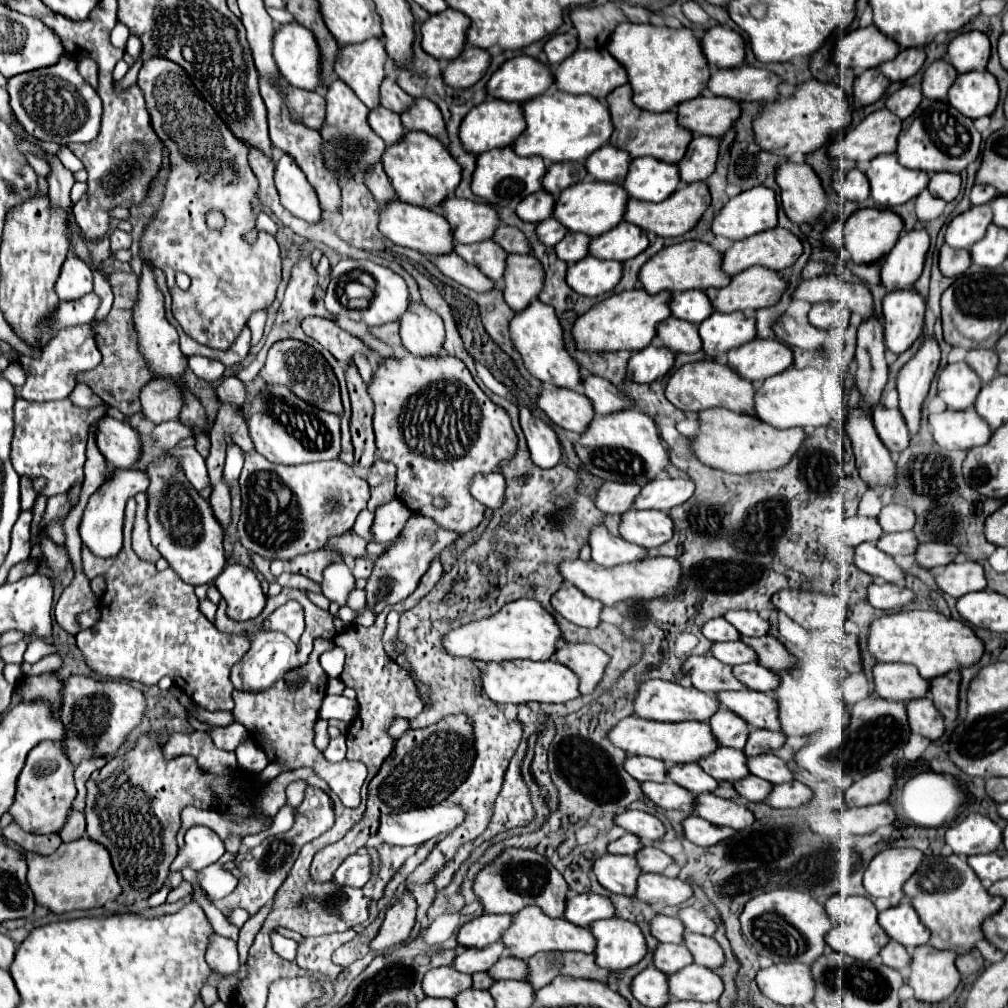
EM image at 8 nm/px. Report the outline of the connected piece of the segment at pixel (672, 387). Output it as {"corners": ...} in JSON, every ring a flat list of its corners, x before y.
{"corners":[[702,360,694,364,684,364,678,368,666,386,666,398,684,412,702,412,706,408,728,408,742,414,754,414,754,386,746,378,740,378,730,366,718,364,714,360]]}

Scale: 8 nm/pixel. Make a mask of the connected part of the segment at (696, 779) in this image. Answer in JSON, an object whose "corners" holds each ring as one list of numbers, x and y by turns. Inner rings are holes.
{"corners":[[674,764,668,768,668,778,688,788,692,794,706,794,718,788,718,780,700,770,698,764]]}

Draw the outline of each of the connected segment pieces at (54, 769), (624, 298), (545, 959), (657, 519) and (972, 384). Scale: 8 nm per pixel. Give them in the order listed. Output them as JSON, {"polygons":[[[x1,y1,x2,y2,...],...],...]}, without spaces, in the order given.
{"polygons":[[[42,740,30,750,26,758,26,764,18,776,16,798,10,808,10,814,14,816,14,820,26,832,52,834,52,832,58,832,66,824,72,800,76,798,76,788,74,788,74,778,72,778,74,766,70,764,64,752,66,748,62,746,62,742]],[[644,288,626,290,612,294,598,306,592,306,574,324,574,340,578,348,588,352,614,352,614,350,642,350,656,336,656,326,670,316,670,292,662,290,656,296,648,294]],[[540,952,532,960,526,960,530,968,528,982,536,990,550,984,556,976,606,982,612,972,596,966,594,960,596,960,594,954,584,954,584,952]],[[630,510,622,516,620,534,624,540,650,550,672,538,674,522,660,510]],[[966,362,948,364,938,376,938,396,950,410,972,408,980,388,980,378,976,378,976,372]]]}

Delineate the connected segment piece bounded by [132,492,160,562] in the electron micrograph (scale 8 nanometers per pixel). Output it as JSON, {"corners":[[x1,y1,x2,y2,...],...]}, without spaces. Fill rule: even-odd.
{"corners":[[140,492,136,496,136,518,134,518,134,528,132,528,132,550,148,562,158,562,160,552,152,546,150,536,148,536,148,522,146,522,146,494]]}

